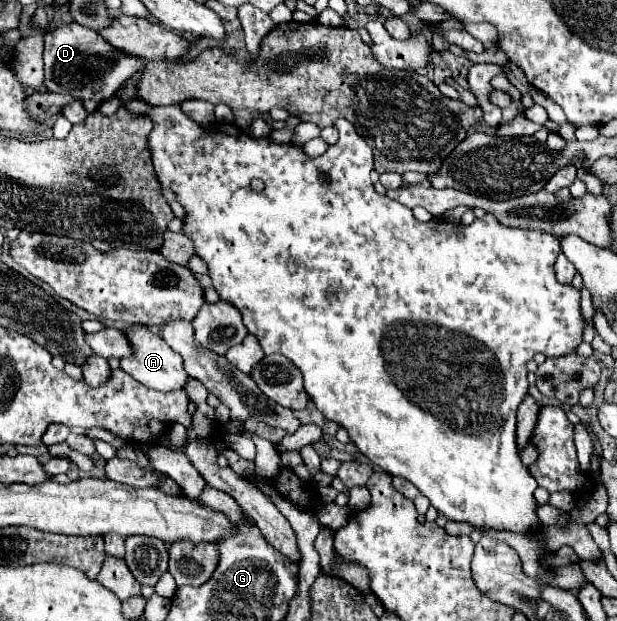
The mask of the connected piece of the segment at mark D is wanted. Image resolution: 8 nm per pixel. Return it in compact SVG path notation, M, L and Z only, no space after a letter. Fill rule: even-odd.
M75 22L57 26L45 32L45 88L55 94L69 94L89 110L89 114L103 102L109 100L119 86L131 78L143 64L143 60L127 56L107 44L97 32L83 28Z

